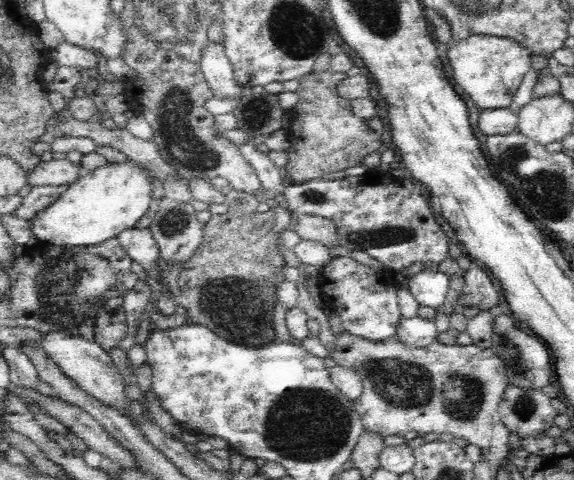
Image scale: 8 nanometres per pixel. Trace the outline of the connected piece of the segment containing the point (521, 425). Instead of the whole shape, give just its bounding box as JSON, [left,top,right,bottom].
[498,384,555,437]

